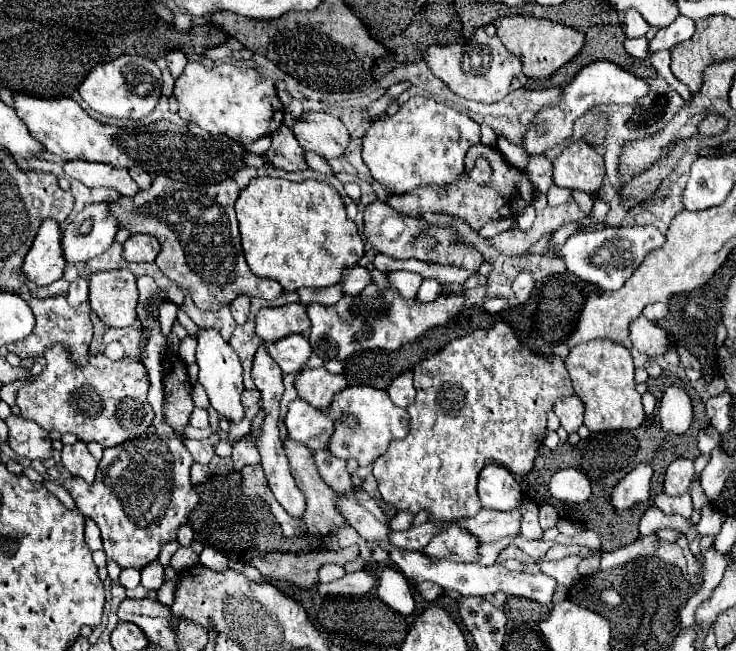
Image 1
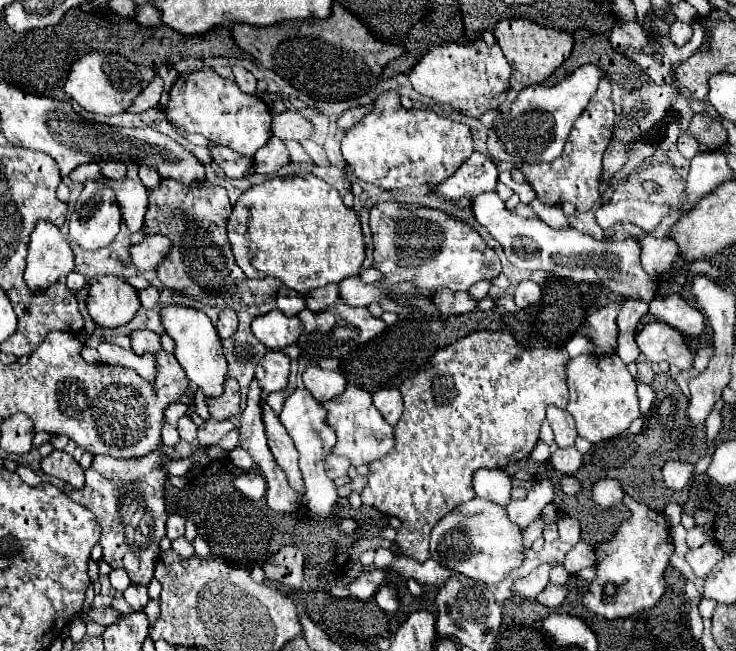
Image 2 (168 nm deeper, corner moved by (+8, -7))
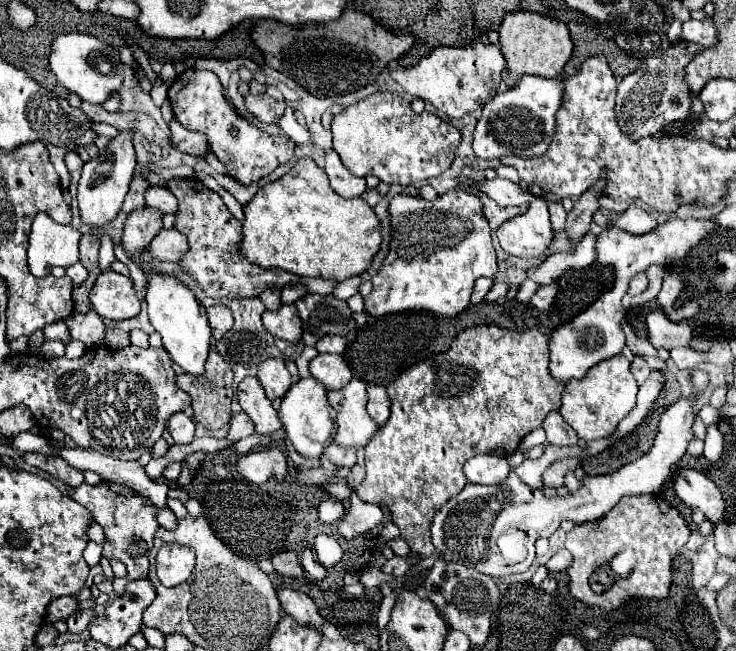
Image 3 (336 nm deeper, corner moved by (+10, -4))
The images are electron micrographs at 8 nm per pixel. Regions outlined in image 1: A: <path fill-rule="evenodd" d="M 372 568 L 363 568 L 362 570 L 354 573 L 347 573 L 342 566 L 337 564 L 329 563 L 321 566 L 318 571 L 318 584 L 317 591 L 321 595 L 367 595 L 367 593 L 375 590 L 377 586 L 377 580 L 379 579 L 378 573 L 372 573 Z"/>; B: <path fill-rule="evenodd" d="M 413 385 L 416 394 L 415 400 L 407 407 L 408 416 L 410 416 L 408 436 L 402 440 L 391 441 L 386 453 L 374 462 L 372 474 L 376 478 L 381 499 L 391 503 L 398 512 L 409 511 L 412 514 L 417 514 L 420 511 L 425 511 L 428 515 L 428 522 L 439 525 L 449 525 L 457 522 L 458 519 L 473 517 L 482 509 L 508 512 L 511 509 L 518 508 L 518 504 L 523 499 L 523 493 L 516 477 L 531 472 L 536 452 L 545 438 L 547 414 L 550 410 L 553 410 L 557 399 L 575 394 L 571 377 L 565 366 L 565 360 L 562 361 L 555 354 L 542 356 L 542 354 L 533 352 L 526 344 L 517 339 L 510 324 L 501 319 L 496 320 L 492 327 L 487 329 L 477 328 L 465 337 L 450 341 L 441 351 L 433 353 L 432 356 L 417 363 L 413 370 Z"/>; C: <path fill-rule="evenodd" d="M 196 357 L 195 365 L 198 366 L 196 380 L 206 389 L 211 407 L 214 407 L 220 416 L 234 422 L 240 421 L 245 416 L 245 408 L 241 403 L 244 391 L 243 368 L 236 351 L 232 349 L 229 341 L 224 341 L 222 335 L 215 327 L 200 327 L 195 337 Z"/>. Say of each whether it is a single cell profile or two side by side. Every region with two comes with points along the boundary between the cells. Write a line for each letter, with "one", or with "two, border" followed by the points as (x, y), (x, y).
A: two, border (347, 573), (340, 578), (320, 584)
B: two, border (516, 476), (501, 464), (487, 463), (478, 473), (479, 485), (476, 488), (483, 508)
C: one

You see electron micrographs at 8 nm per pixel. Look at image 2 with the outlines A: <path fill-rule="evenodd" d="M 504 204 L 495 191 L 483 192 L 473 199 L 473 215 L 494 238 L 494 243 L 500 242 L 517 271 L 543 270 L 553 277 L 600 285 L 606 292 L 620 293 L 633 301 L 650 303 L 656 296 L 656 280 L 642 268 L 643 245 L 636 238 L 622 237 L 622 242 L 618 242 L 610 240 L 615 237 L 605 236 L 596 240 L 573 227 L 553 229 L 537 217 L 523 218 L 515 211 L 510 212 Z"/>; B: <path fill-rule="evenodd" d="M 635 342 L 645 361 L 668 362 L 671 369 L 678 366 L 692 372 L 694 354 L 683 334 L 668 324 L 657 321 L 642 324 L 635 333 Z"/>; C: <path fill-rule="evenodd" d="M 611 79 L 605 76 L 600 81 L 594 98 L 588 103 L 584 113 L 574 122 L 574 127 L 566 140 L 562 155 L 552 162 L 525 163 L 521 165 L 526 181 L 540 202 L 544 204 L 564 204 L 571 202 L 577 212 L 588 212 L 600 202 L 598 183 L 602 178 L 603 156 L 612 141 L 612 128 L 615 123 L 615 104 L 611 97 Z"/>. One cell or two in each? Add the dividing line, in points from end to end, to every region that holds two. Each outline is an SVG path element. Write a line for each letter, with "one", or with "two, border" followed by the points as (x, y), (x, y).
A: one
B: one
C: one

